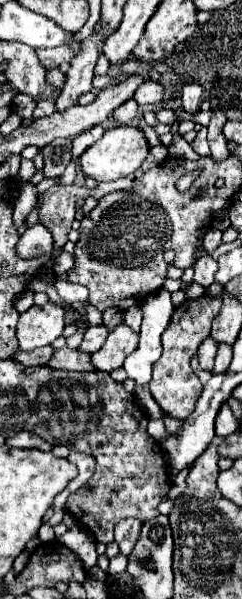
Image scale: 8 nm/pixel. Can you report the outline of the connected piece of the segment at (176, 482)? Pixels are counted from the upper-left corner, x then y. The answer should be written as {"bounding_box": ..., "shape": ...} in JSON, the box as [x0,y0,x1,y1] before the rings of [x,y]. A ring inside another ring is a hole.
{"bounding_box":[167,467,190,500],"shape":[[[187,467],[173,477],[171,489],[167,494],[168,499],[174,500],[185,491],[187,488],[186,477],[189,473],[189,469],[190,467]]]}

